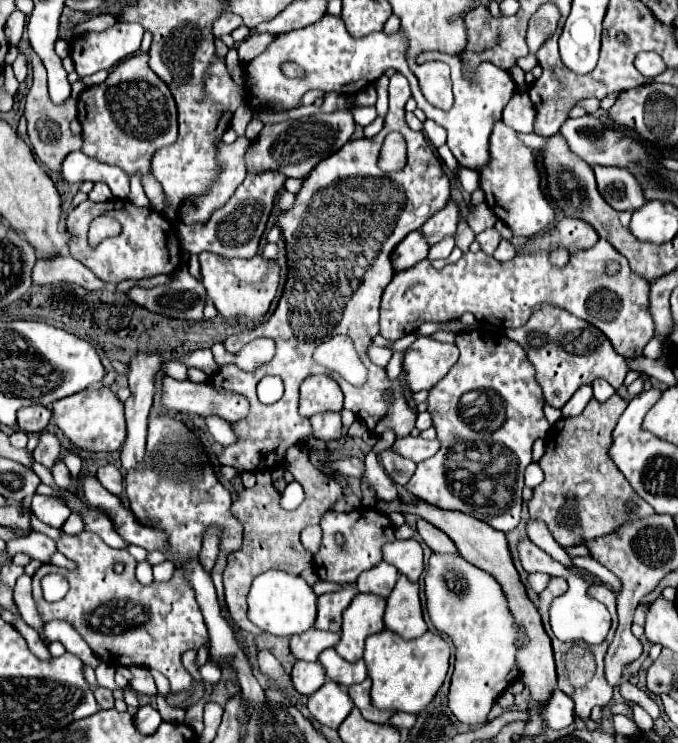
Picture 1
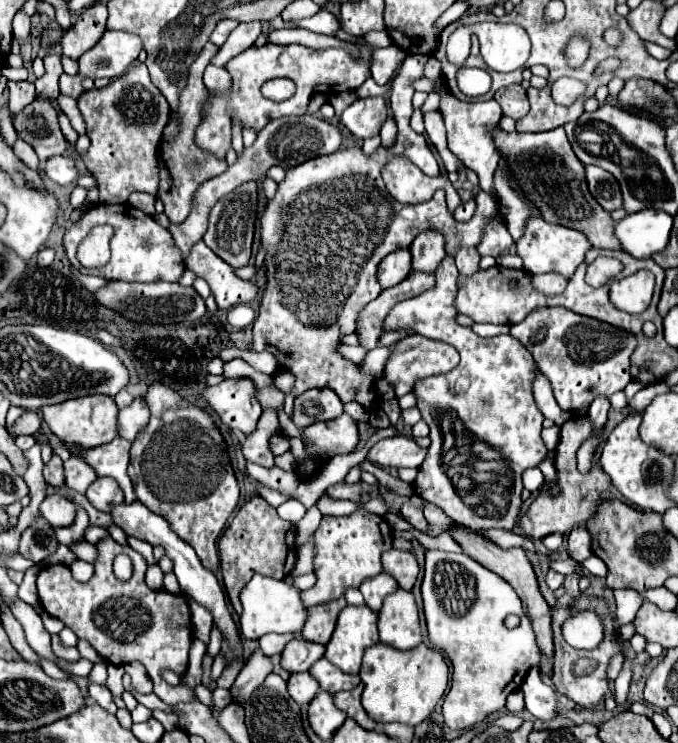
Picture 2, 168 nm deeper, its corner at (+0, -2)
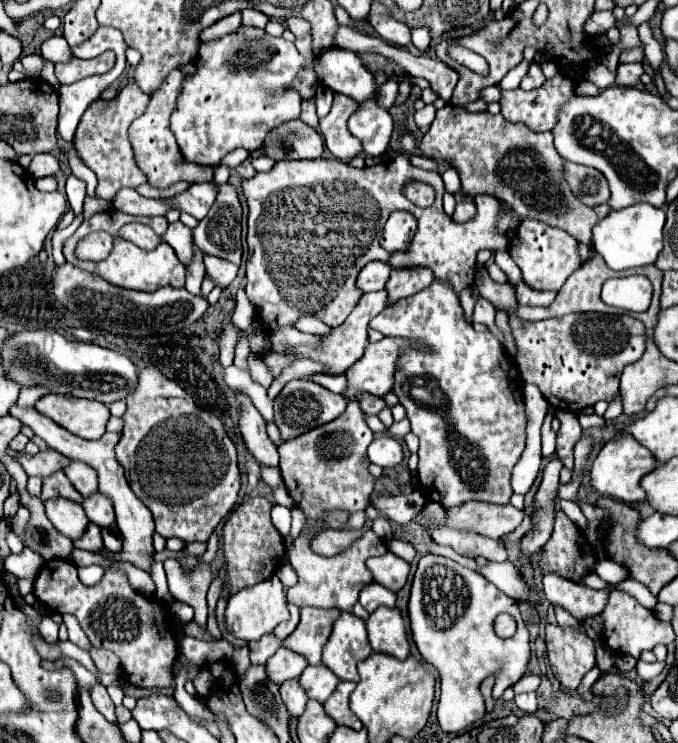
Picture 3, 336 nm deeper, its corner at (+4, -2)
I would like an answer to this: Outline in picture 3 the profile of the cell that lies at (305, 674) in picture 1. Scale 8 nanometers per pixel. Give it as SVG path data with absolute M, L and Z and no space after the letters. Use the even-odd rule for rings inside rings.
M289 679L281 685L281 697L283 697L287 711L293 717L299 717L305 711L305 705L307 705L307 699L309 699L305 689L299 685L297 679Z

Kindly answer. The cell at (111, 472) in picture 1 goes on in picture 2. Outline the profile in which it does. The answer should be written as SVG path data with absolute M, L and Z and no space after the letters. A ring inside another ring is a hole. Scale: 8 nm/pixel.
M99 477L95 479L89 489L87 489L87 499L89 503L103 511L103 513L109 513L115 505L121 505L123 503L123 491L119 489L119 485L113 481L113 479L107 479L107 477Z

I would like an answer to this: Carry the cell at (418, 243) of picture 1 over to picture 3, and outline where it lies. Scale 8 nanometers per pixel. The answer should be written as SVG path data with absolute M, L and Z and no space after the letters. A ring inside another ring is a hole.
M371 261L363 267L363 271L359 273L359 289L363 293L369 291L381 291L389 279L391 273L391 265L383 263L383 261Z

